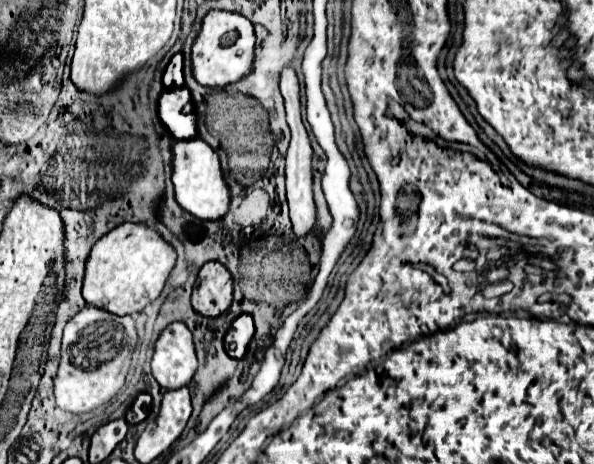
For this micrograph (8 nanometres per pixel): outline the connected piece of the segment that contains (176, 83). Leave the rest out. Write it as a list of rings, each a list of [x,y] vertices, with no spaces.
[[[182,54],[172,56],[172,60],[164,72],[162,82],[166,88],[182,88],[186,84],[184,82],[184,58],[182,58]]]

